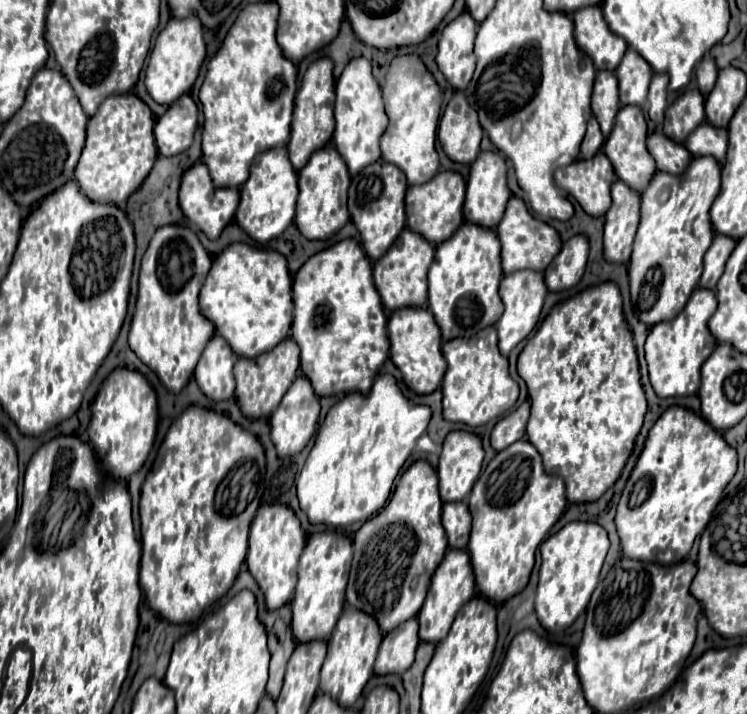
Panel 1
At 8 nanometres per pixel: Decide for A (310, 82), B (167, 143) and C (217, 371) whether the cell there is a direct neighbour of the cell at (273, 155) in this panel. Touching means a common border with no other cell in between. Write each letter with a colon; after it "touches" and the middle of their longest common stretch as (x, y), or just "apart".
A: touches (290, 160)
B: apart
C: apart

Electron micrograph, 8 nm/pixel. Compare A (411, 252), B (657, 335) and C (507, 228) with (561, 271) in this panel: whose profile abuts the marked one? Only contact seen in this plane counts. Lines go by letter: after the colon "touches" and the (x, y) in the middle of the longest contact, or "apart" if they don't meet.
A: apart
B: apart
C: touches (554, 258)

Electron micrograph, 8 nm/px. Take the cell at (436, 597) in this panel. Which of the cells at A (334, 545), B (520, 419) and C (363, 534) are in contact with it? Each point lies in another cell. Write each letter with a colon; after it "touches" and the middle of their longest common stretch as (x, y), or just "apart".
A: apart
B: apart
C: touches (429, 582)

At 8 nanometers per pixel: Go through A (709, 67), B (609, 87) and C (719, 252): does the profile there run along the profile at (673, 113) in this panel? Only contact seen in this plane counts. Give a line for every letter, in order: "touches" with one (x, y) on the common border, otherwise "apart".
A: touches (701, 93)
B: apart
C: apart

